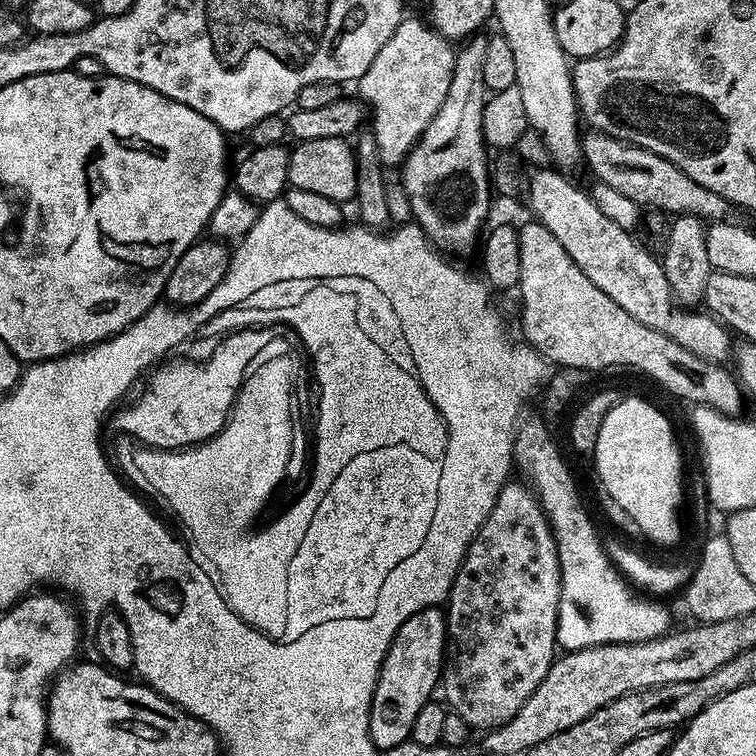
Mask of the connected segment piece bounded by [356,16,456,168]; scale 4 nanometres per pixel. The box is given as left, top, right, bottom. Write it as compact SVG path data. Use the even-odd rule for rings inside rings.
M406 16L401 19L385 46L378 50L374 61L370 62L369 69L359 76L356 81L359 92L357 95L369 106L371 113L372 110L374 112L373 118L372 115L370 118L370 124L372 120L370 131L377 144L377 154L385 167L401 165L408 156L409 150L420 140L426 126L436 117L437 111L441 108L442 102L446 100L446 94L450 90L455 53L453 45L433 31L425 21L420 22L416 18Z

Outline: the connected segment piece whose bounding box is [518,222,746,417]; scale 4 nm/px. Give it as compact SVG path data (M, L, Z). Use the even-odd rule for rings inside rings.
M531 222L525 228L519 229L520 253L522 254L522 274L518 285L520 292L520 324L524 327L523 339L535 351L539 352L545 361L553 360L560 368L582 368L589 373L596 372L599 368L633 368L636 372L641 372L644 376L649 376L656 384L661 384L672 396L685 396L692 406L707 406L718 410L724 416L741 415L740 407L746 401L742 385L731 371L728 372L719 363L698 358L698 354L690 354L686 346L678 346L674 338L654 330L650 326L642 326L614 298L606 298L582 270L562 250L558 238L550 234L539 222Z

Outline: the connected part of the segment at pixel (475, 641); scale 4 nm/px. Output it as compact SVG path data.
M509 482L501 488L484 525L464 555L446 601L448 639L442 669L443 699L472 730L501 728L514 719L526 698L530 698L542 678L546 678L558 652L556 623L560 605L560 563L556 539L540 499L527 483L524 484Z

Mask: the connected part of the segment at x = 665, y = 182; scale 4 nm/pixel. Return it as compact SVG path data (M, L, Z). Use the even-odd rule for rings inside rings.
M588 130L582 136L582 156L588 160L588 168L596 175L599 183L618 190L618 194L626 194L639 204L641 209L657 208L660 212L672 212L698 216L704 222L715 222L725 219L729 214L730 205L714 190L706 190L694 178L690 178L674 162L662 158L645 148L622 142L613 136L607 136L595 130Z

